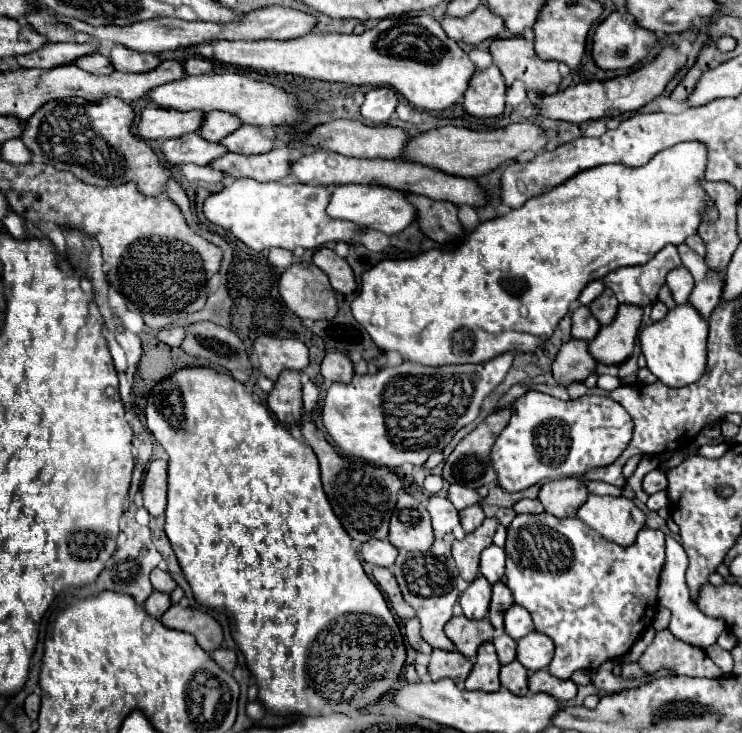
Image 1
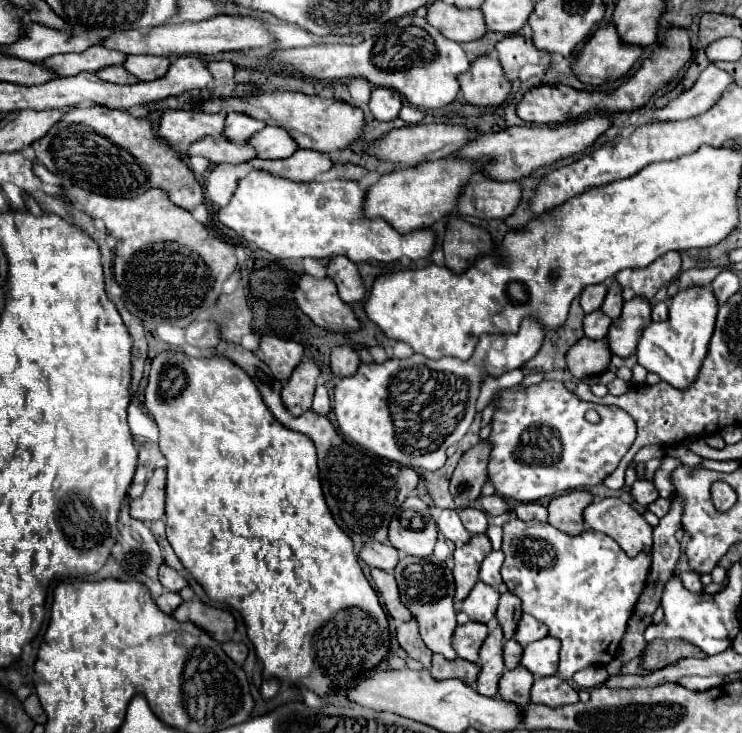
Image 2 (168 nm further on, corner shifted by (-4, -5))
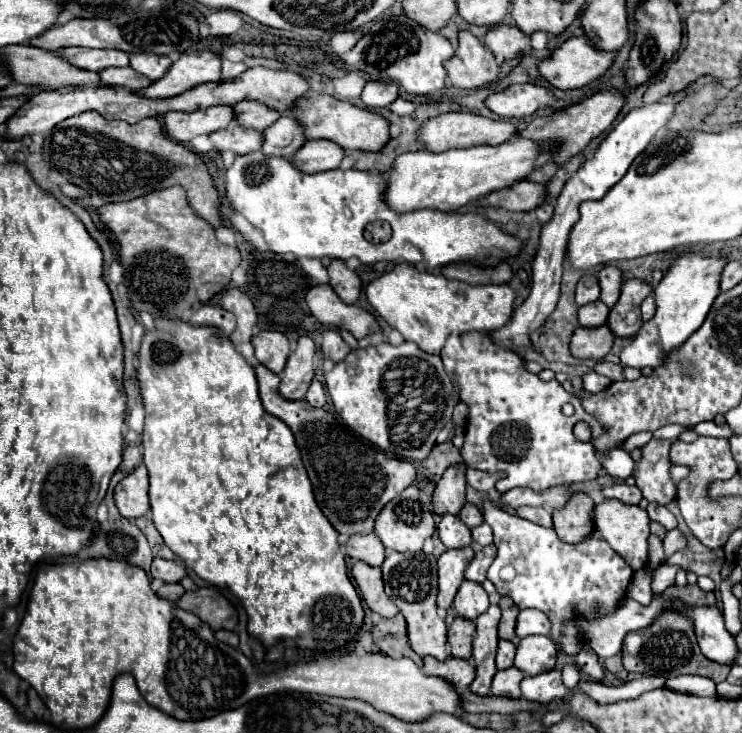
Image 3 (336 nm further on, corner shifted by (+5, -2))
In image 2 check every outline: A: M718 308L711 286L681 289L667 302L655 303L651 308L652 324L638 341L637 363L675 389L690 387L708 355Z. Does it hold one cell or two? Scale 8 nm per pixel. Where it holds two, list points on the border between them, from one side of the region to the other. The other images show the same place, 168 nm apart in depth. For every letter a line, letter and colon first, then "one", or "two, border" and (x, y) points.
A: two, border (668, 301), (666, 319), (652, 322)

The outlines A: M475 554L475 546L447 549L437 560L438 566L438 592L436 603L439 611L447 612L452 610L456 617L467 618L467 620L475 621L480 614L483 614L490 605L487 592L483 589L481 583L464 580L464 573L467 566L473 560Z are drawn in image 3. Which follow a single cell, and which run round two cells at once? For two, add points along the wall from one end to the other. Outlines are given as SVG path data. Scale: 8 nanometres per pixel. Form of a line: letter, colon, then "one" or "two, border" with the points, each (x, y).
A: two, border (464, 580), (454, 595), (451, 609)

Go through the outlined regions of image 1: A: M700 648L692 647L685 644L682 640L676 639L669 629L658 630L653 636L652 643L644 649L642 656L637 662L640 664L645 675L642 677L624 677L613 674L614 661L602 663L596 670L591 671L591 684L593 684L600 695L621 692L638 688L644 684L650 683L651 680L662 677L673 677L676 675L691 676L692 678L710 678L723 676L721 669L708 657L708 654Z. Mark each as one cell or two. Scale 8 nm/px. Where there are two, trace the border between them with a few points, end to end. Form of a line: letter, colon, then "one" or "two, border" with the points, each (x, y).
A: two, border (676, 674), (671, 668), (660, 667), (652, 673), (645, 675)

